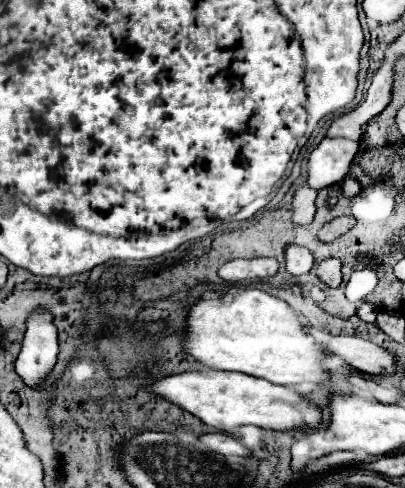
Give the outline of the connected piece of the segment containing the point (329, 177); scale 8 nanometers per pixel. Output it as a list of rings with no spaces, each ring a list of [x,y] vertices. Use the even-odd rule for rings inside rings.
[[[324,138],[308,158],[308,178],[302,184],[312,190],[322,190],[342,182],[356,152],[358,142],[344,138]]]

